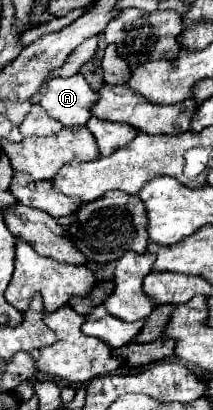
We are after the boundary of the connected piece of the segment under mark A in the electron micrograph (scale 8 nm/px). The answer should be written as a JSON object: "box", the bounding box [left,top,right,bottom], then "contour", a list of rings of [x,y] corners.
{"box":[39,73,95,127],"contour":[[[79,73],[71,77],[53,77],[47,83],[47,91],[39,95],[39,105],[65,127],[85,125],[91,117],[91,101],[95,101],[95,91]]]}

